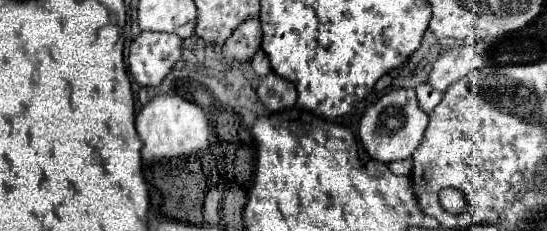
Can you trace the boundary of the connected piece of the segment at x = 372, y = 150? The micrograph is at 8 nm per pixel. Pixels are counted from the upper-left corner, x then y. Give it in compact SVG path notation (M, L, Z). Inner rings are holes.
M391 90L389 94L381 96L377 104L373 104L359 122L359 140L369 154L369 158L379 162L393 162L393 160L405 160L413 154L417 144L421 144L421 136L425 132L425 124L429 122L429 116L417 108L417 96L415 90Z

